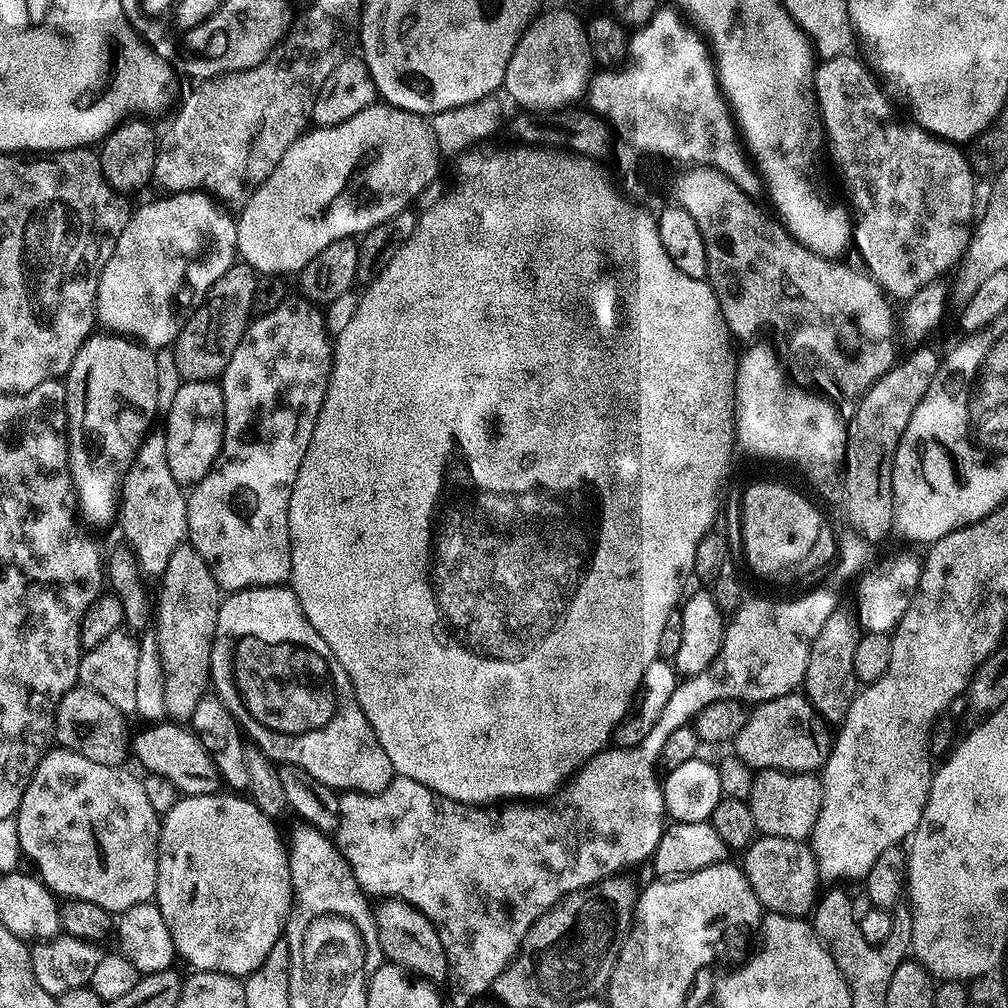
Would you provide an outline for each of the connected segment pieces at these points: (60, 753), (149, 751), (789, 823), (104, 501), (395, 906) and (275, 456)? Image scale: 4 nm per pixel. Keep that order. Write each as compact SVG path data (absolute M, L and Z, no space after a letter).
M53 747L44 753L44 757L38 762L30 782L26 786L26 794L22 794L20 808L16 811L15 822L18 826L18 842L21 853L32 859L35 875L40 883L49 888L57 897L81 900L82 902L94 902L94 906L102 906L110 914L119 914L130 910L135 904L149 903L156 894L156 851L160 848L160 822L161 813L150 806L146 798L144 781L138 775L127 772L127 767L111 768L102 766L102 762L90 762L90 758L82 758L82 754L70 751L69 748Z
M161 722L135 733L134 756L140 759L145 773L162 774L170 778L180 793L186 796L215 796L221 791L220 771L214 766L210 754L196 737L196 733L176 722Z
M761 768L753 775L752 785L750 786L750 794L748 795L748 805L750 806L750 814L754 814L754 826L760 836L777 836L778 838L790 838L791 840L807 841L814 830L814 822L818 822L818 810L822 810L822 794L824 793L824 785L819 775L810 772L783 772L777 768Z
M93 334L88 337L78 350L68 375L62 380L66 390L64 409L68 411L68 469L72 475L72 486L76 489L79 515L83 523L85 520L88 524L108 524L117 519L122 477L153 427L152 416L157 415L158 402L155 351L131 338L115 334L100 335L104 336Z
M384 898L375 905L372 913L372 921L376 923L376 933L380 949L384 952L384 960L398 964L411 972L413 977L423 978L429 982L441 982L448 980L448 959L446 950L442 946L442 938L438 938L438 930L422 914L419 908L407 904L405 900Z
M299 294L289 295L281 304L274 306L274 310L257 315L249 323L242 342L238 342L238 350L226 362L226 370L219 377L218 383L224 395L224 441L222 450L206 478L198 482L187 493L188 497L188 535L187 543L191 544L198 554L210 566L214 578L220 583L225 593L241 592L244 588L275 588L283 585L292 575L292 563L290 562L290 526L288 525L288 511L290 510L290 494L294 482L298 478L298 466L302 458L306 458L306 446L310 446L310 438L314 430L314 422L322 408L328 374L332 369L332 350L334 344L327 332L324 331L324 313L319 307L313 306L309 300L305 300Z

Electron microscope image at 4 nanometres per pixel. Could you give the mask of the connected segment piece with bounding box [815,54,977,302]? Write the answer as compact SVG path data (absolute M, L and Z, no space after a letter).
M852 54L835 56L829 60L820 60L816 66L816 107L820 113L824 135L826 137L826 152L832 155L832 160L836 163L836 168L840 171L840 176L844 179L844 184L848 187L848 192L852 195L851 207L854 209L854 244L864 251L864 260L868 263L867 273L871 276L889 297L897 296L900 302L909 300L918 290L922 290L927 284L937 283L941 279L943 272L951 273L964 258L964 252L968 249L970 239L970 225L974 217L974 186L977 177L972 171L972 166L968 162L967 155L953 141L942 140L932 132L927 132L915 122L907 119L899 120L896 112L892 109L890 101L884 97L885 89L878 83L877 77L870 71L869 65L863 59L855 60Z

